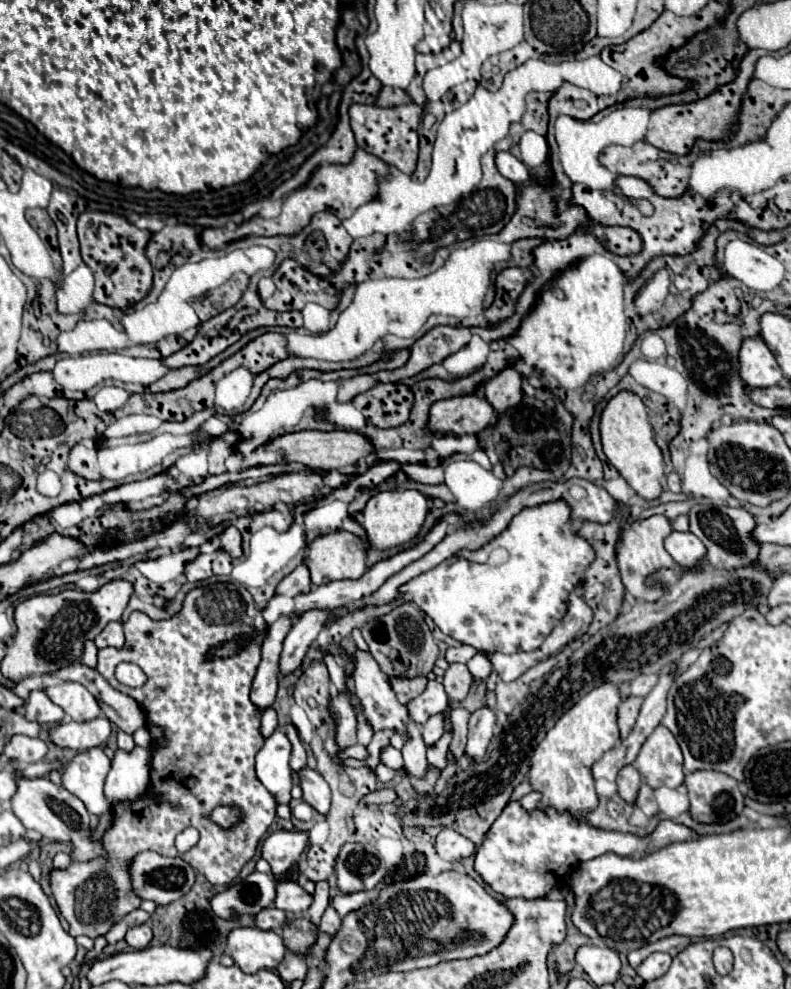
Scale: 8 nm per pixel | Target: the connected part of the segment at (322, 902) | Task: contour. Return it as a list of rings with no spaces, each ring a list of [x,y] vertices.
[[[319,880],[315,882],[315,894],[313,894],[313,904],[309,908],[309,916],[313,924],[319,924],[321,914],[325,912],[325,908],[329,906],[329,882],[327,880]]]

